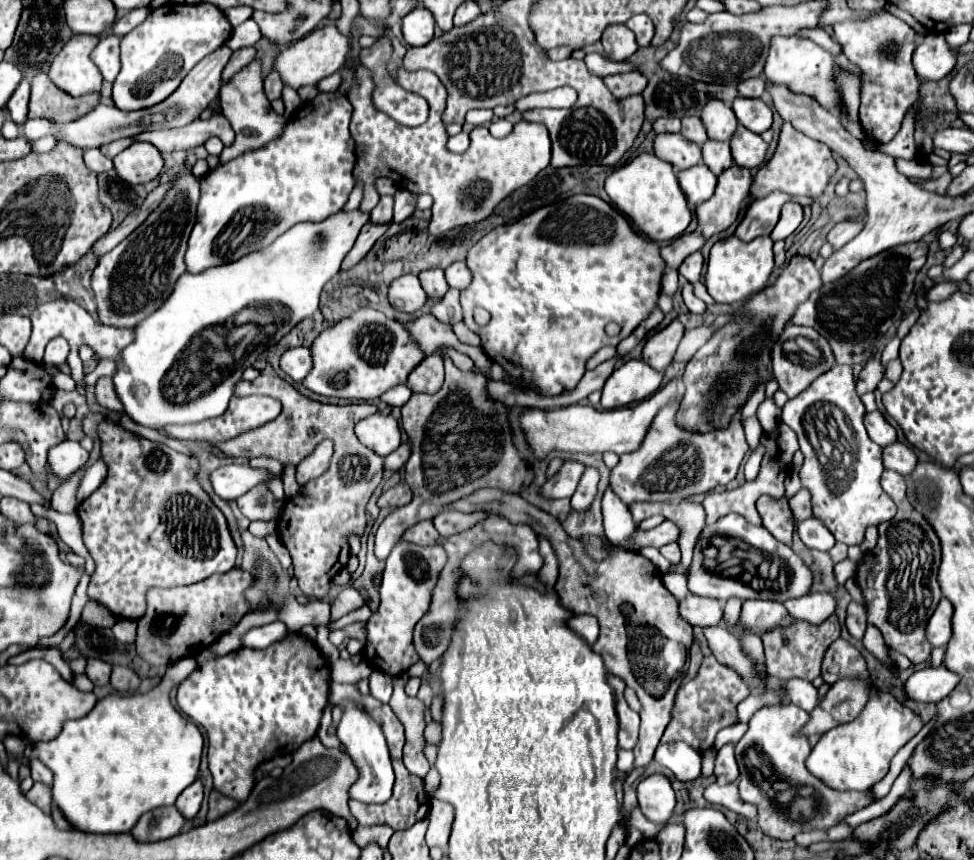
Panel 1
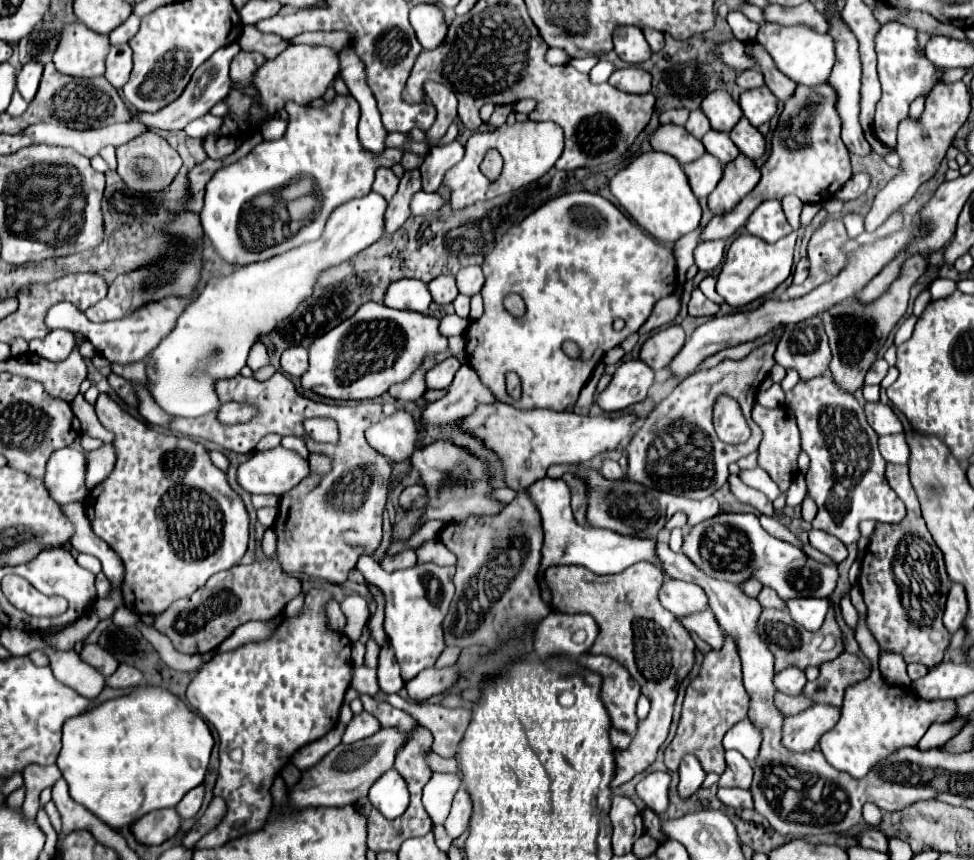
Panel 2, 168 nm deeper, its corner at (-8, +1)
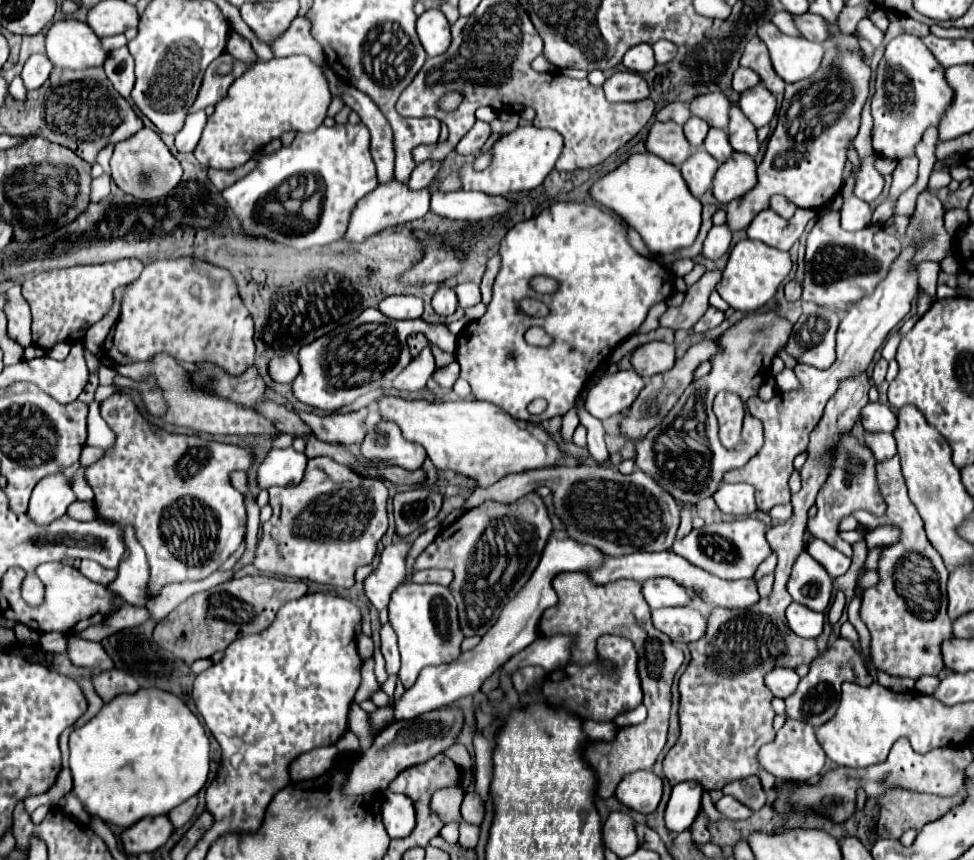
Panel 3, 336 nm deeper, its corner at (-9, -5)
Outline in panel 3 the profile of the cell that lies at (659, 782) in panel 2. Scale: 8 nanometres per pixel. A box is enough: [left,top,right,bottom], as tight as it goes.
[615,771,663,813]

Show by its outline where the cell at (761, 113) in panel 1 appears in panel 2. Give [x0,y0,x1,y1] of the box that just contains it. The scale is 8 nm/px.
[740,87,776,127]

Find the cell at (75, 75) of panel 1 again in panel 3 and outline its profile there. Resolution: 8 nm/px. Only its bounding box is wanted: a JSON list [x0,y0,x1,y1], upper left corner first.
[45,19,107,69]

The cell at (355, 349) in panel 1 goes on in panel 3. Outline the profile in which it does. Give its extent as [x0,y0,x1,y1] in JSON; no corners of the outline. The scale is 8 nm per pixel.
[293,309,457,411]

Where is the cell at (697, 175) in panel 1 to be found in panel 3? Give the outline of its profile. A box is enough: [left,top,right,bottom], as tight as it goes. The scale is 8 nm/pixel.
[681,149,719,197]

